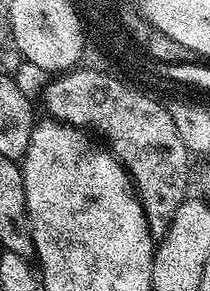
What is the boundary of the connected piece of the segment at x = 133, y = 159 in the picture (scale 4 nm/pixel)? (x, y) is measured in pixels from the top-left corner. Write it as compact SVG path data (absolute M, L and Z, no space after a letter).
M78 66L60 73L56 78L48 81L43 91L45 108L49 111L46 113L60 124L69 124L73 128L88 130L94 137L102 136L102 138L97 138L100 138L104 147L117 157L129 177L132 178L133 190L143 206L143 214L147 218L151 234L154 238L160 238L171 226L175 218L175 210L179 210L179 206L187 198L188 192L185 191L191 188L191 172L189 176L191 154L187 146L183 146L183 138L179 138L179 130L175 130L175 122L171 122L171 114L164 103L161 105L159 101L144 96L140 92L140 87L106 80L106 77L92 66Z

